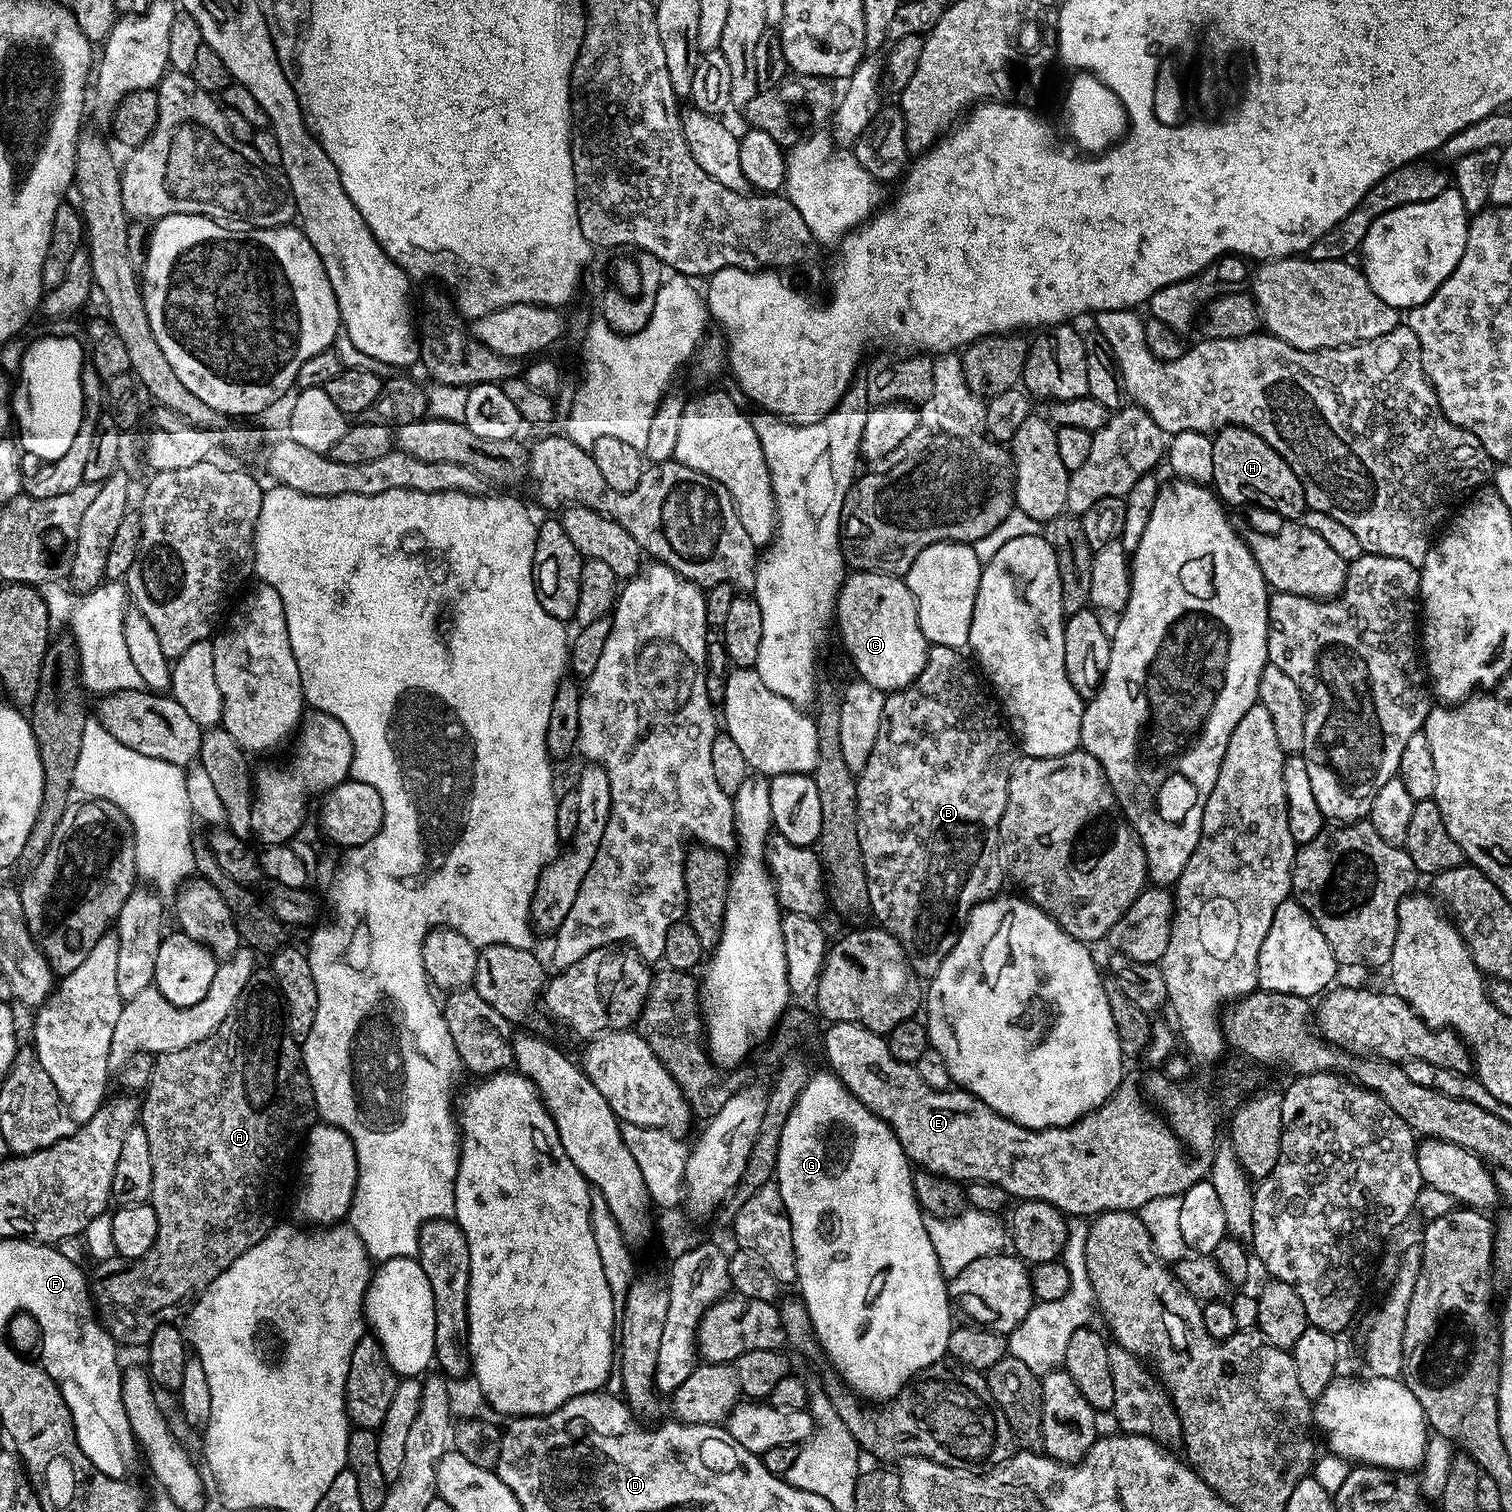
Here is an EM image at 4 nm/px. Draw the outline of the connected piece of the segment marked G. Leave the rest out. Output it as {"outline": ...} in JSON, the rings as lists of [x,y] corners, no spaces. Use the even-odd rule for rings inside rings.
{"outline":[[[830,1070],[823,1071],[817,1071],[802,1090],[802,1094],[798,1094],[796,1105],[786,1118],[786,1126],[782,1126],[782,1142],[778,1142],[778,1162],[774,1183],[782,1194],[782,1202],[790,1218],[790,1226],[794,1234],[798,1295],[810,1314],[812,1331],[819,1344],[819,1351],[823,1355],[828,1355],[828,1360],[832,1363],[829,1365],[857,1396],[868,1402],[887,1402],[893,1400],[916,1377],[917,1372],[926,1370],[932,1364],[941,1363],[948,1356],[948,1343],[954,1327],[952,1321],[954,1309],[952,1301],[948,1298],[948,1280],[938,1266],[938,1254],[934,1254],[930,1234],[926,1234],[925,1213],[914,1194],[913,1165],[902,1150],[894,1130],[890,1130],[885,1120],[875,1116],[866,1106],[862,1106],[862,1102],[854,1098],[851,1090],[834,1073]]]}

